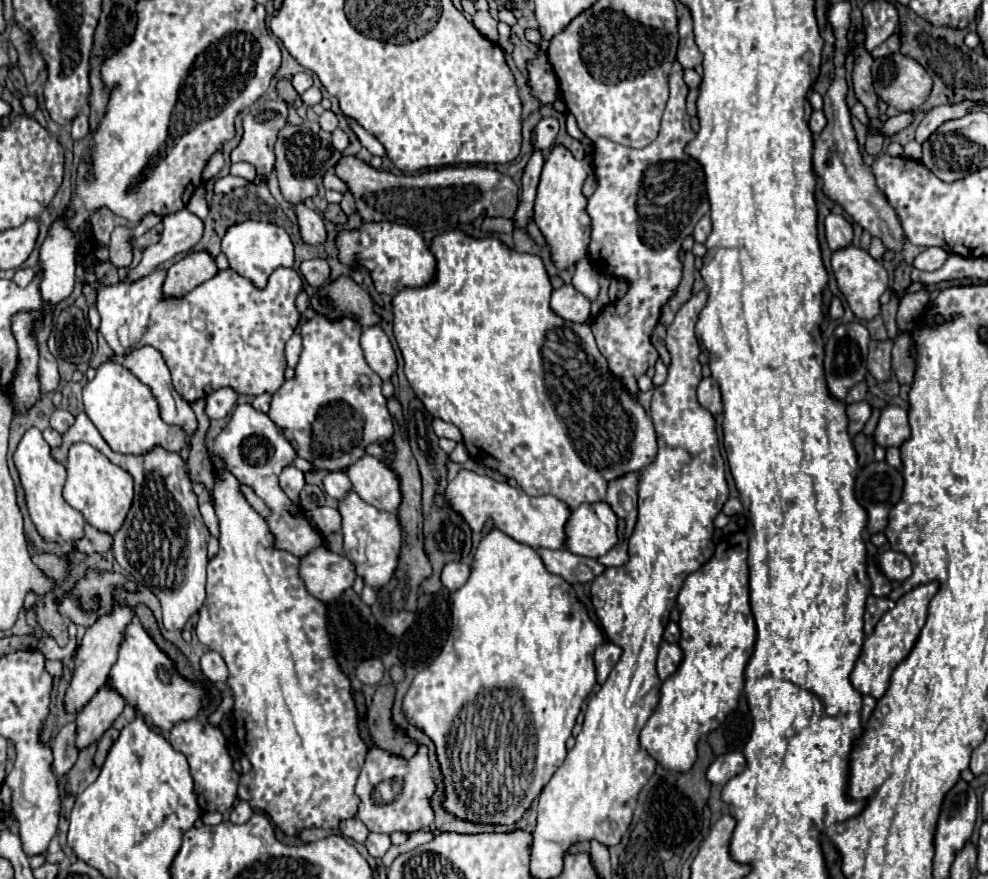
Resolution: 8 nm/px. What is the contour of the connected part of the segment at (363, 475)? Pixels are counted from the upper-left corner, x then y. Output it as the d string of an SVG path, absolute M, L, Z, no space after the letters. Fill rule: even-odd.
M364 456L356 464L348 468L348 478L352 480L352 490L368 504L396 512L402 494L400 494L400 480L384 462L376 456Z

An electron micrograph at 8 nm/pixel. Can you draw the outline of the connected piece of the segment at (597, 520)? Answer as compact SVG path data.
M606 502L582 504L570 512L564 526L564 548L586 558L604 556L618 542L618 518Z

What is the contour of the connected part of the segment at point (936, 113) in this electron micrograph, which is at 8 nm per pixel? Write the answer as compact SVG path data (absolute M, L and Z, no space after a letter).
M964 100L960 104L950 104L950 106L938 106L938 108L934 108L932 112L926 114L926 118L916 128L916 142L922 144L942 122L952 120L952 118L960 118L960 116L968 114L970 106L972 106L972 102Z

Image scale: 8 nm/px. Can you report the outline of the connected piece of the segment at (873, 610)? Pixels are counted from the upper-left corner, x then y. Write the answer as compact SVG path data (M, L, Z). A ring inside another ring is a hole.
M868 596L866 600L866 612L864 612L864 634L866 636L872 634L876 622L882 618L884 612L888 612L894 606L894 602L890 598L876 598L876 596Z

